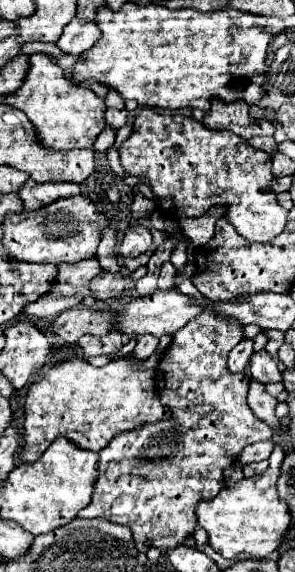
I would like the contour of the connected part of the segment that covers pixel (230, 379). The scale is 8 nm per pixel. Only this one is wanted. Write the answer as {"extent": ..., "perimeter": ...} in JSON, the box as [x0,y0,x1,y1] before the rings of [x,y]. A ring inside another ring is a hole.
{"extent":[77,312,273,552],"perimeter":[[[203,312],[191,320],[187,328],[181,328],[173,335],[169,348],[160,359],[159,368],[155,370],[159,398],[161,404],[171,408],[171,418],[157,424],[141,424],[135,430],[123,432],[99,452],[99,476],[93,486],[93,500],[77,514],[77,518],[103,518],[129,526],[139,552],[147,552],[151,546],[165,552],[183,544],[193,534],[197,526],[195,504],[221,492],[225,486],[223,470],[239,458],[245,446],[273,438],[271,428],[261,420],[255,420],[255,414],[247,404],[251,378],[227,370],[227,354],[239,340],[243,340],[243,326],[235,324],[235,320],[219,320],[219,316],[211,316],[211,312]]]}

